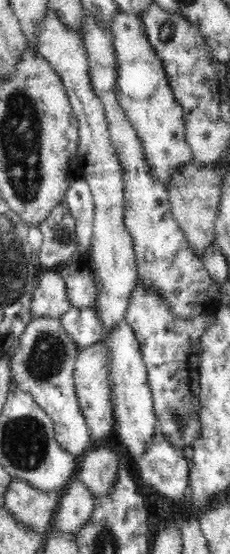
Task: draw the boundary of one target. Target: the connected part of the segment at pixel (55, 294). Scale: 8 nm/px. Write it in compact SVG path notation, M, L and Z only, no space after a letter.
M48 269L38 276L32 295L31 312L33 317L59 319L71 308L66 281L56 269Z

